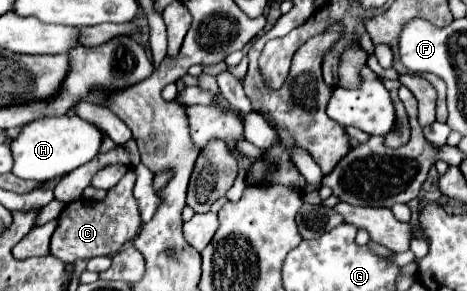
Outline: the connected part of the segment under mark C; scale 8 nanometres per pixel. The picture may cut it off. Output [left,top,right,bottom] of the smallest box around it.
[50,170,140,262]

